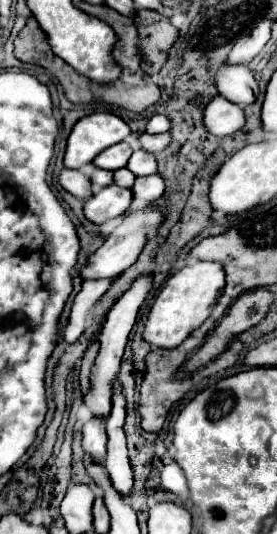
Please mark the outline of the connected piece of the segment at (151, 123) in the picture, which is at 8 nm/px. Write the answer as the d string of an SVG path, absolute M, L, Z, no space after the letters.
M153 115L149 121L147 121L147 127L145 131L147 133L165 133L169 129L169 119L165 115Z

